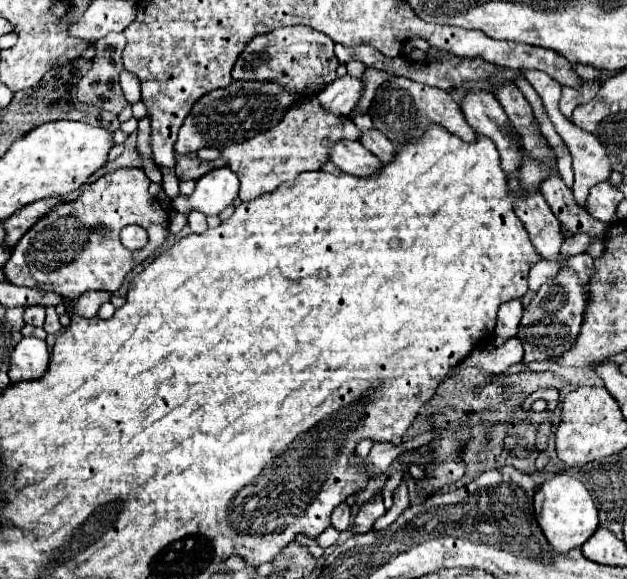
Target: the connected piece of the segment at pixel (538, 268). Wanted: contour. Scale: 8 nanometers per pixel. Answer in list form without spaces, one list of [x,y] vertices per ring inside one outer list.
[[[542,260],[538,262],[528,275],[528,286],[532,291],[537,292],[546,281],[554,278],[559,271],[559,264],[555,261]]]

